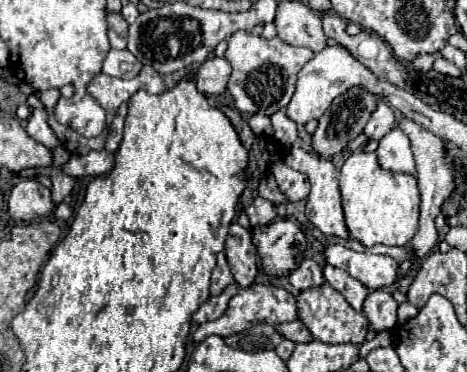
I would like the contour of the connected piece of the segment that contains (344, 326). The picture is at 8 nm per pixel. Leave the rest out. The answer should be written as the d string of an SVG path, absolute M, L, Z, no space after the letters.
M323 283L321 287L301 291L297 295L299 305L299 319L307 325L307 329L313 333L315 339L323 343L353 343L361 345L367 335L367 319L361 311L355 311L347 299L335 291L329 283Z

